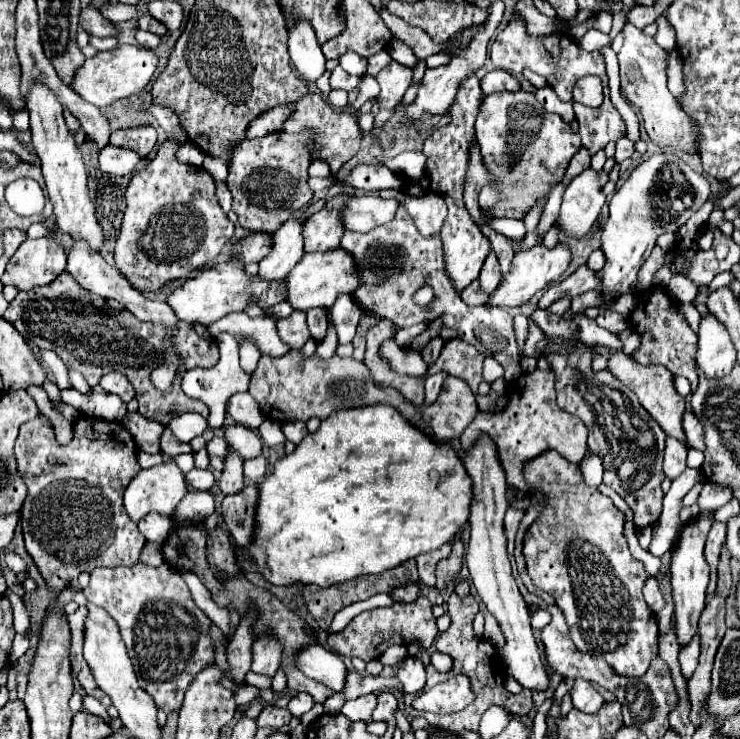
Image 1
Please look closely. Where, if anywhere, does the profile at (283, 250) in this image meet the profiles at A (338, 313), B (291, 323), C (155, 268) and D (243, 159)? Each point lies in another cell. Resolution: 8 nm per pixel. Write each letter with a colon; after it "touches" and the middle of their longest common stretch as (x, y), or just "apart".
A: apart
B: apart
C: apart
D: touches (289, 219)

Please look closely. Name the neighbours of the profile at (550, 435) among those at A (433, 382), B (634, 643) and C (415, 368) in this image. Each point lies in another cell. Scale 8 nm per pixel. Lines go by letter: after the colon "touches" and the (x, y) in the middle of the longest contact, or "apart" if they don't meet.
A: apart
B: touches (537, 455)
C: apart

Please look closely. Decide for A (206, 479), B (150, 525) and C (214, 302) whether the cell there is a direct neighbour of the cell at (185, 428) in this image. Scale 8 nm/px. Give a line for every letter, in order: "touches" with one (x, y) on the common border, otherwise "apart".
A: apart
B: apart
C: apart

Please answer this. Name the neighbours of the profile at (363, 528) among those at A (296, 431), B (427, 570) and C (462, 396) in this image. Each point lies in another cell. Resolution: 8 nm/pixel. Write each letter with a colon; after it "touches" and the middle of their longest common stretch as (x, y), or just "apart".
A: touches (303, 437)
B: touches (432, 551)
C: touches (438, 440)

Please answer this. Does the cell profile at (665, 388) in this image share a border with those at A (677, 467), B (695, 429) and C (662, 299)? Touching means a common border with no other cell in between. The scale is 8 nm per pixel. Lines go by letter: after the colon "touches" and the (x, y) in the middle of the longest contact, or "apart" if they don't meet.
A: touches (676, 438)
B: touches (683, 427)
C: touches (652, 363)

